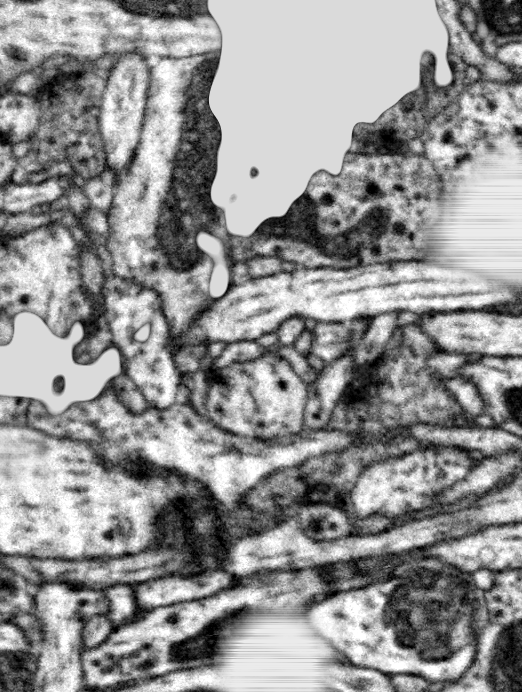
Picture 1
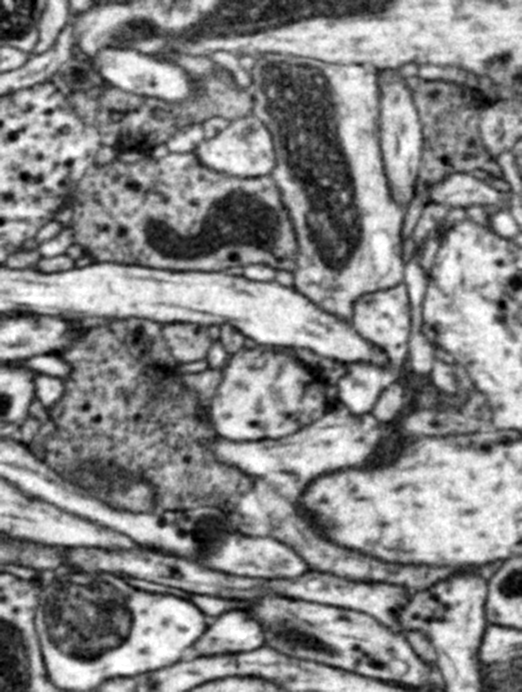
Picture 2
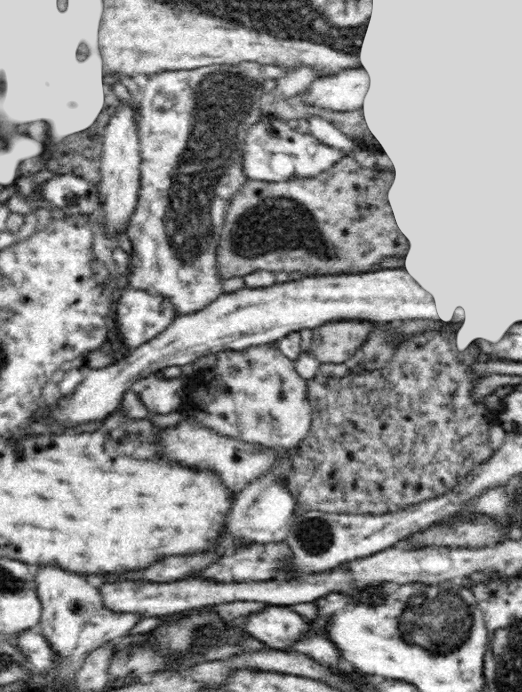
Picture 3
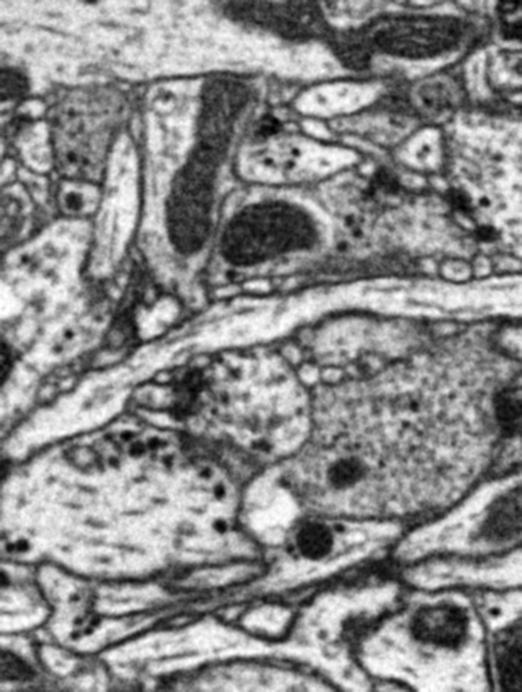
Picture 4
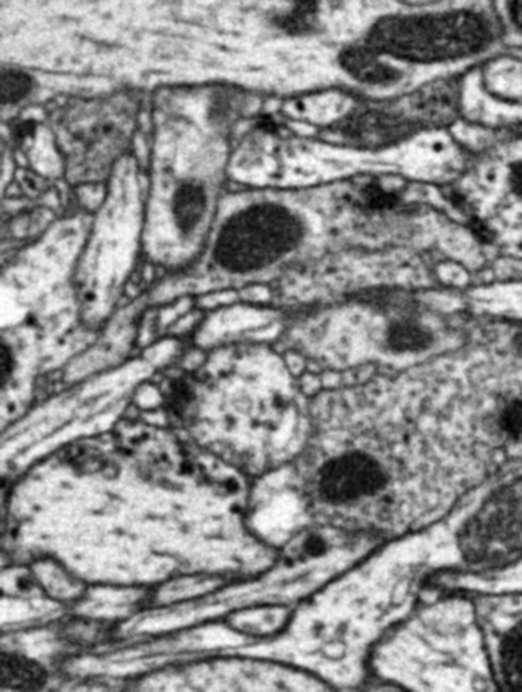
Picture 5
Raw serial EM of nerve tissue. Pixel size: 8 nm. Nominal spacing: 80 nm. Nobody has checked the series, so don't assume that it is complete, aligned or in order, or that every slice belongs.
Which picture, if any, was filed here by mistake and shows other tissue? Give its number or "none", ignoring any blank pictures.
none

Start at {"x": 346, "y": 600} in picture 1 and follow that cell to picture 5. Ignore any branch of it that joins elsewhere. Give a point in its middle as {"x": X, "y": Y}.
{"x": 440, "y": 655}

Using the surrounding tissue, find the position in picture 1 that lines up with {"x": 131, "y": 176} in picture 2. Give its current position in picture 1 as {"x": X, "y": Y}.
{"x": 390, "y": 176}

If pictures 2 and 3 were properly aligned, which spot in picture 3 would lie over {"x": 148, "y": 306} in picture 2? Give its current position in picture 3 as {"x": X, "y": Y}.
{"x": 373, "y": 306}

